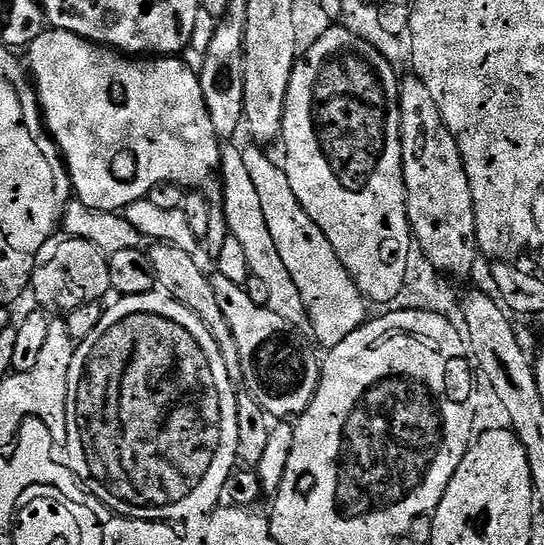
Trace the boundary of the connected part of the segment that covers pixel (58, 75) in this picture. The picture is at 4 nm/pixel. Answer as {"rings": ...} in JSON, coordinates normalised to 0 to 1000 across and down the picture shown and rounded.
{"rings":[[[99,51],[70,64],[70,72],[50,84],[50,97],[48,119],[70,172],[81,228],[110,272],[138,360],[158,372],[158,380],[204,391],[228,387],[248,369],[270,363],[283,336],[309,332],[360,350],[368,310],[375,310],[375,325],[399,325],[406,316],[408,259],[393,240],[358,125],[336,119],[316,101],[244,108],[204,86]]]}

